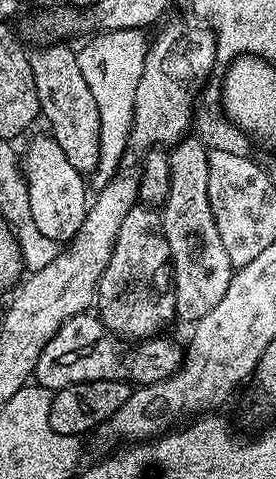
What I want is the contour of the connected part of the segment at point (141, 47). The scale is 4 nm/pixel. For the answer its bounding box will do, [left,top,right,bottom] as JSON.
[76,29,150,182]

